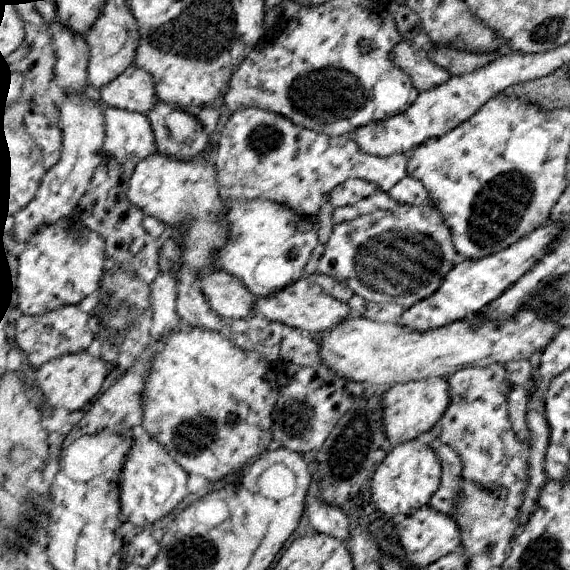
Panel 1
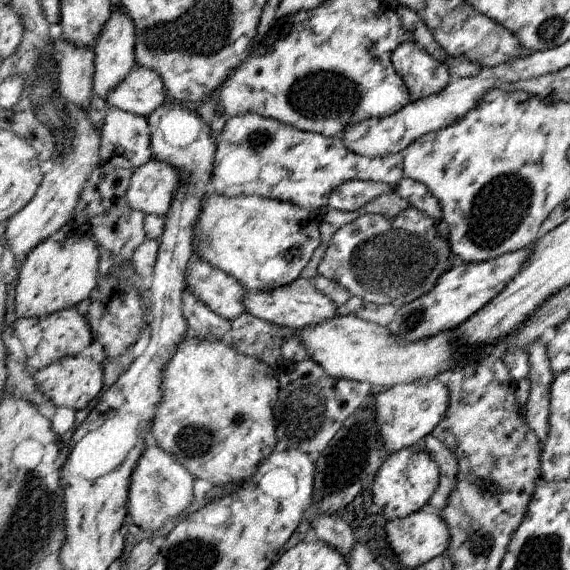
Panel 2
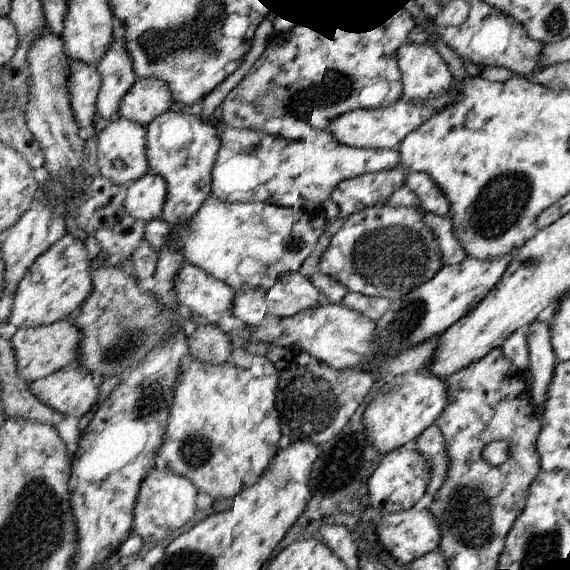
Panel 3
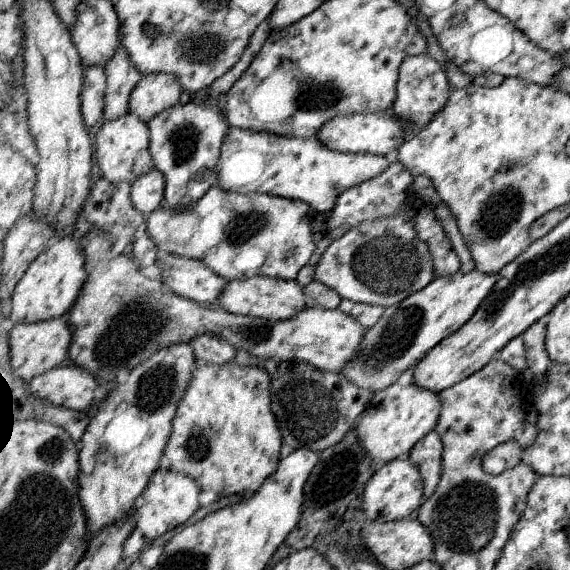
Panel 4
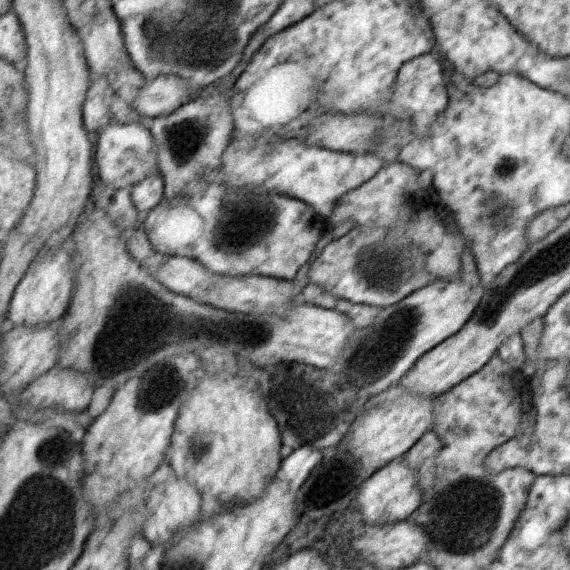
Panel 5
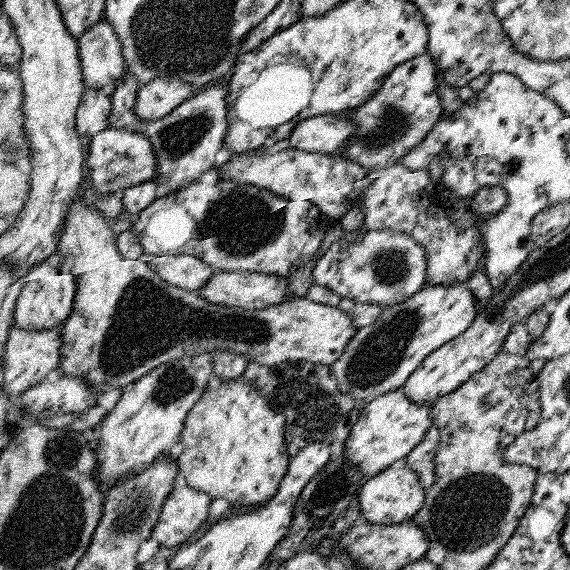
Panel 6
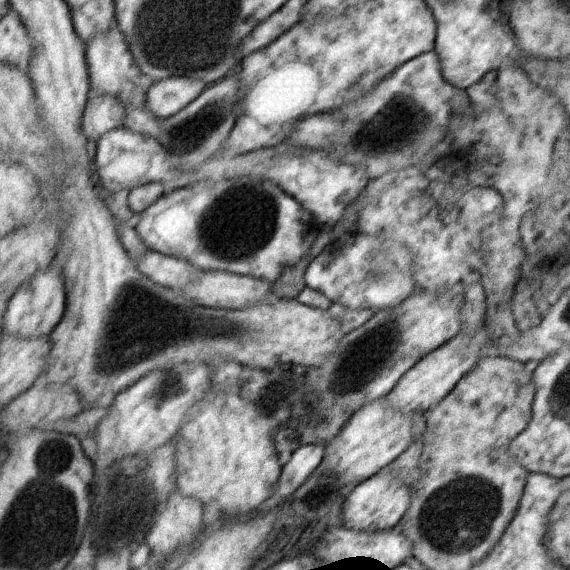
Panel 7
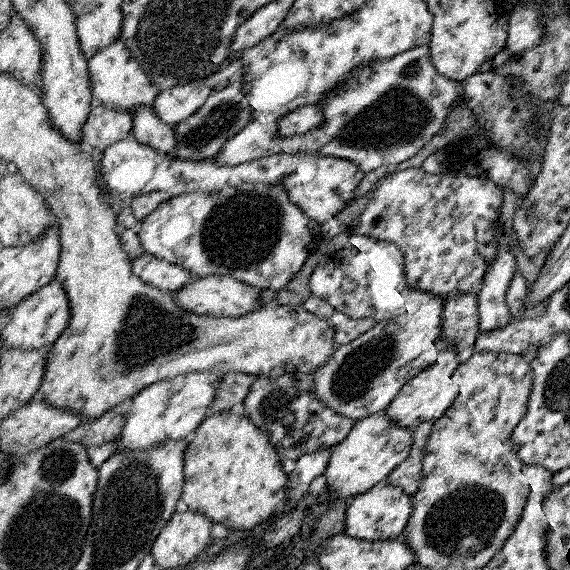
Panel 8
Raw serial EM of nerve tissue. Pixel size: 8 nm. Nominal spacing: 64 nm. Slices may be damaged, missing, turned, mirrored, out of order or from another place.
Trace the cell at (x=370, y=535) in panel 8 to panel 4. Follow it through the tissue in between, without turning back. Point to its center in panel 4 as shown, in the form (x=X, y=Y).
(x=395, y=492)

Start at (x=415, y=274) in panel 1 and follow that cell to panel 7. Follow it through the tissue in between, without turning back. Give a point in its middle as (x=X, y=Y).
(x=359, y=272)

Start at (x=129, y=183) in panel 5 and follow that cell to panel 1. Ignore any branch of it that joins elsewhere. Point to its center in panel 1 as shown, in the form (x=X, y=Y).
(x=131, y=136)

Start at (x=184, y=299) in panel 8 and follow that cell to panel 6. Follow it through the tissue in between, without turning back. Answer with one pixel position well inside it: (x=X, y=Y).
(x=251, y=291)

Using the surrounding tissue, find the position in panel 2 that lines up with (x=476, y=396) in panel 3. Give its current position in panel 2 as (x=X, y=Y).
(x=475, y=403)

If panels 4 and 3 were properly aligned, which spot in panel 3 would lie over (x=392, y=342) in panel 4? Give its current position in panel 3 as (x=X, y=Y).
(x=393, y=335)

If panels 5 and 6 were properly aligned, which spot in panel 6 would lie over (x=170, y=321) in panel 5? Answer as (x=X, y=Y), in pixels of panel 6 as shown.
(x=177, y=319)

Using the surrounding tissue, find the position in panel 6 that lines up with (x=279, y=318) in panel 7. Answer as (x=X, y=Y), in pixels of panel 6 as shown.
(x=286, y=316)

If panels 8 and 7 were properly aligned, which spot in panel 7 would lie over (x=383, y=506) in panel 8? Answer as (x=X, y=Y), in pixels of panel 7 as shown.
(x=378, y=499)

